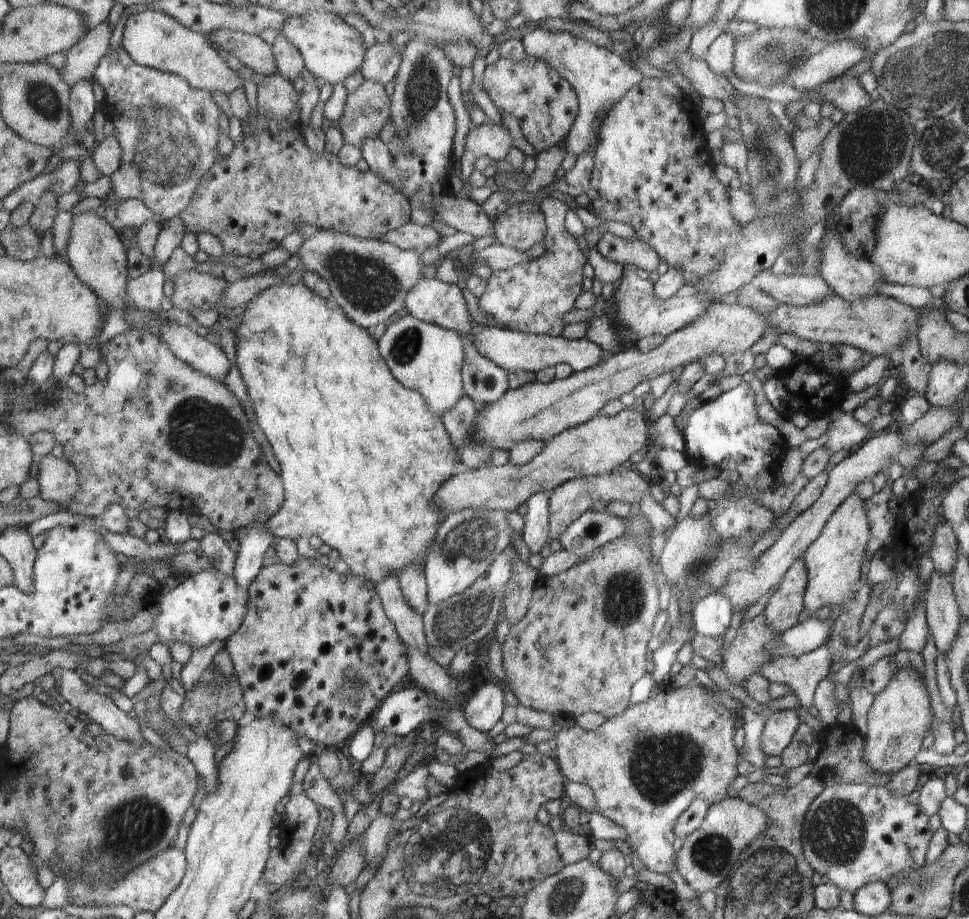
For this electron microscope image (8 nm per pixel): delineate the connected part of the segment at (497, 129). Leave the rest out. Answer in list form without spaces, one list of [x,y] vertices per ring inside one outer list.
[[[487,120],[479,127],[474,126],[468,133],[466,150],[460,159],[461,173],[459,175],[465,182],[462,197],[466,198],[468,192],[470,193],[469,176],[474,170],[473,164],[476,158],[489,156],[494,161],[506,160],[512,147],[512,137],[502,123],[494,124]]]

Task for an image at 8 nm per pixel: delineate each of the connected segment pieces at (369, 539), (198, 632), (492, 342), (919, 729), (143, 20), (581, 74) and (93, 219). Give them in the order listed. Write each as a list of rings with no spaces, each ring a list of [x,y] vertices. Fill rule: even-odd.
[[[302,281],[294,286],[275,285],[260,292],[244,306],[240,325],[236,330],[238,336],[237,364],[243,381],[254,401],[259,430],[264,433],[275,457],[281,466],[281,475],[285,490],[285,500],[276,515],[267,520],[269,531],[281,539],[296,541],[301,538],[318,536],[324,544],[338,550],[340,558],[348,565],[350,575],[364,577],[374,586],[379,585],[388,575],[398,576],[412,565],[422,565],[435,543],[436,535],[443,520],[448,516],[444,508],[435,502],[439,488],[452,478],[457,450],[452,444],[451,435],[443,420],[428,408],[427,401],[418,391],[406,388],[385,365],[383,356],[372,340],[372,332],[360,328],[346,313],[328,307],[326,299],[309,289]]]
[[[216,569],[190,575],[175,589],[168,593],[159,589],[151,598],[161,607],[154,626],[158,630],[158,642],[169,645],[180,641],[196,650],[215,640],[227,641],[243,627],[249,594],[239,585],[235,574],[227,575]]]
[[[472,319],[473,345],[482,356],[494,361],[506,372],[535,372],[557,364],[569,364],[574,371],[583,371],[604,359],[604,350],[588,339],[565,339],[550,335],[521,333],[508,327],[486,326]]]
[[[910,667],[897,669],[888,686],[874,696],[868,712],[863,748],[865,763],[877,773],[888,776],[914,763],[915,756],[923,749],[923,740],[930,731],[934,718],[934,714],[930,711],[925,681],[922,684]]]
[[[152,9],[134,13],[126,25],[123,46],[141,65],[181,74],[193,87],[214,92],[221,90],[227,96],[236,90],[246,90],[240,74],[232,69],[229,62],[222,60],[220,51],[204,33],[188,28],[164,11]]]
[[[539,26],[531,32],[526,33],[526,35],[522,37],[522,42],[527,55],[530,55],[532,58],[542,59],[550,65],[550,68],[559,70],[559,72],[562,73],[562,76],[568,80],[569,84],[572,85],[572,88],[578,93],[579,114],[574,122],[574,126],[572,126],[570,130],[570,134],[566,136],[565,145],[567,152],[579,155],[588,147],[595,148],[597,133],[596,139],[594,139],[594,136],[592,136],[592,123],[594,122],[596,115],[607,104],[611,104],[613,107],[628,90],[633,86],[639,85],[645,77],[641,73],[641,70],[631,68],[630,61],[625,56],[618,56],[605,47],[600,47],[595,43],[592,43],[592,41],[575,37],[567,31],[550,31]]]
[[[95,210],[76,213],[68,256],[76,274],[105,299],[110,309],[123,306],[131,280],[128,278],[128,249],[123,243],[120,226],[111,226]]]

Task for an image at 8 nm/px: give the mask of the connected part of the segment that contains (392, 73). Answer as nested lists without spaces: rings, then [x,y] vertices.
[[[388,40],[376,41],[366,50],[366,58],[362,64],[363,79],[379,82],[384,86],[394,80],[400,63],[400,48],[393,48]]]

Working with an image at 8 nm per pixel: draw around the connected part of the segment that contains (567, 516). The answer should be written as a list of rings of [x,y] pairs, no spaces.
[[[633,468],[628,469],[625,473],[618,471],[608,472],[601,476],[587,476],[572,479],[557,486],[550,492],[548,520],[549,520],[549,542],[558,538],[572,522],[581,514],[584,514],[596,501],[608,502],[624,501],[632,504],[640,502],[647,495],[649,486],[641,475]]]

